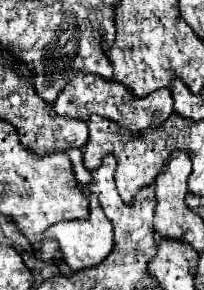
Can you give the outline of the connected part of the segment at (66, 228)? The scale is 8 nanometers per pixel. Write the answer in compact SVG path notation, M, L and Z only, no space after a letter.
M89 196L89 218L57 222L45 232L45 238L59 242L61 262L65 262L71 270L83 270L83 268L97 266L113 250L113 226L103 214L103 208L95 196Z

